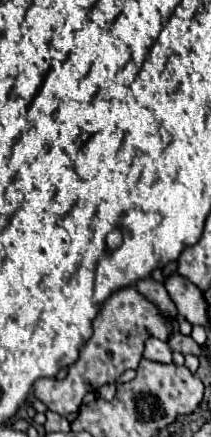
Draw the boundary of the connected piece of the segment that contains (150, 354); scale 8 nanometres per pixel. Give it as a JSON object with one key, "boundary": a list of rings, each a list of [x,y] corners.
{"boundary":[[[148,338],[146,340],[146,350],[144,350],[144,358],[152,360],[152,362],[162,362],[162,364],[170,364],[172,362],[172,350],[166,342],[158,340],[158,338]]]}

